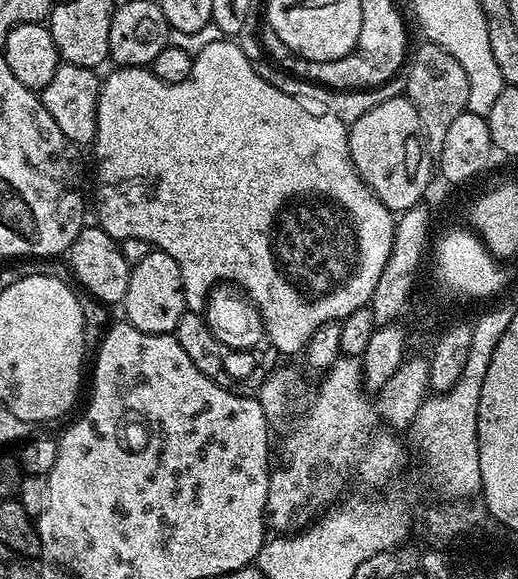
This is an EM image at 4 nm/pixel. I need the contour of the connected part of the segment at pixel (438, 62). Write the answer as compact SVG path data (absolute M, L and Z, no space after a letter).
M423 43L419 50L410 54L405 65L407 75L406 97L417 107L421 132L425 138L428 153L438 155L449 132L449 123L457 119L467 108L469 99L469 79L465 67L449 55L440 45Z

